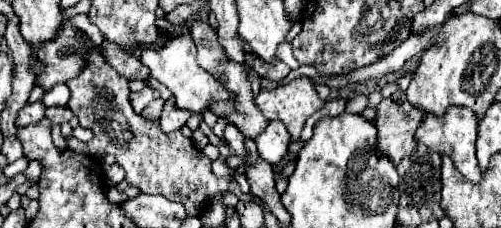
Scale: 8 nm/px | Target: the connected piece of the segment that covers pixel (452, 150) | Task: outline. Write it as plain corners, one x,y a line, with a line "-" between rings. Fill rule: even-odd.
448,107
442,117
432,115
432,113
424,115
422,125
416,131
416,141
424,143
434,153
448,155
454,161
456,169
460,169
460,173
468,177
468,181
478,183
482,179
482,171
478,167
478,161
476,161
476,125
478,125
478,117
472,109

